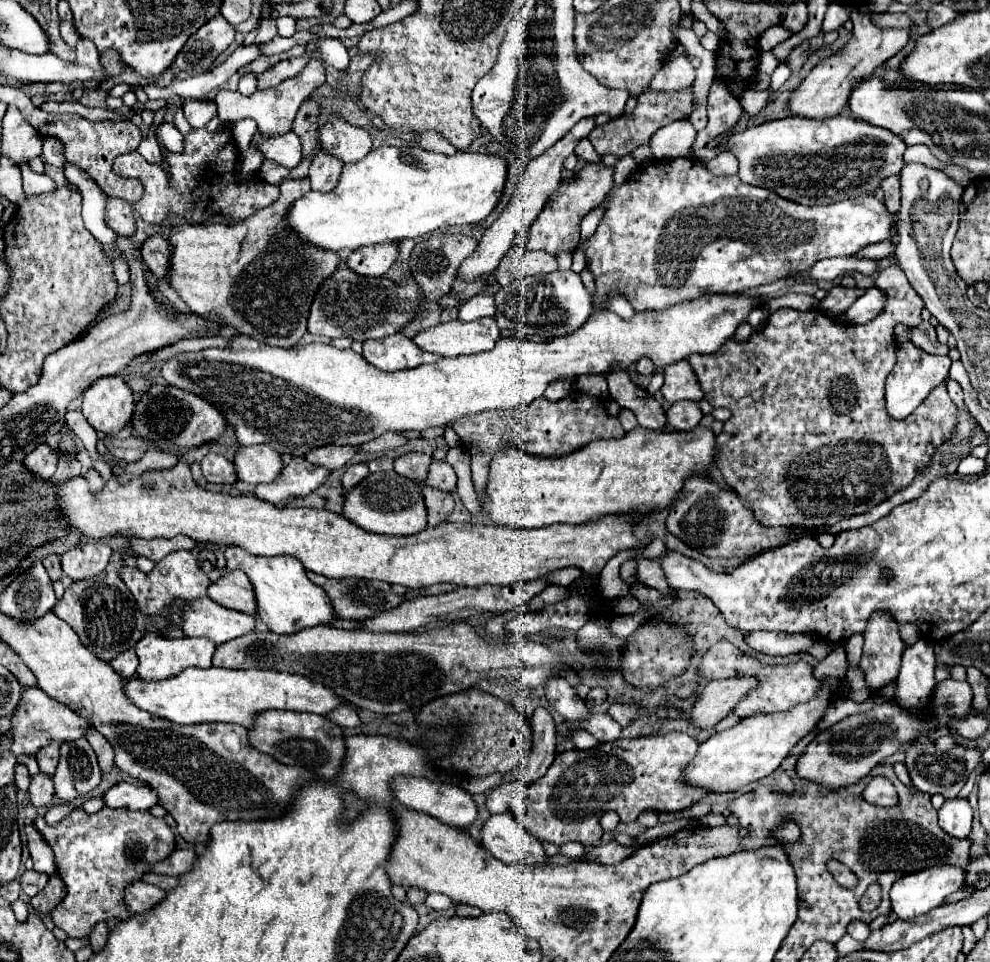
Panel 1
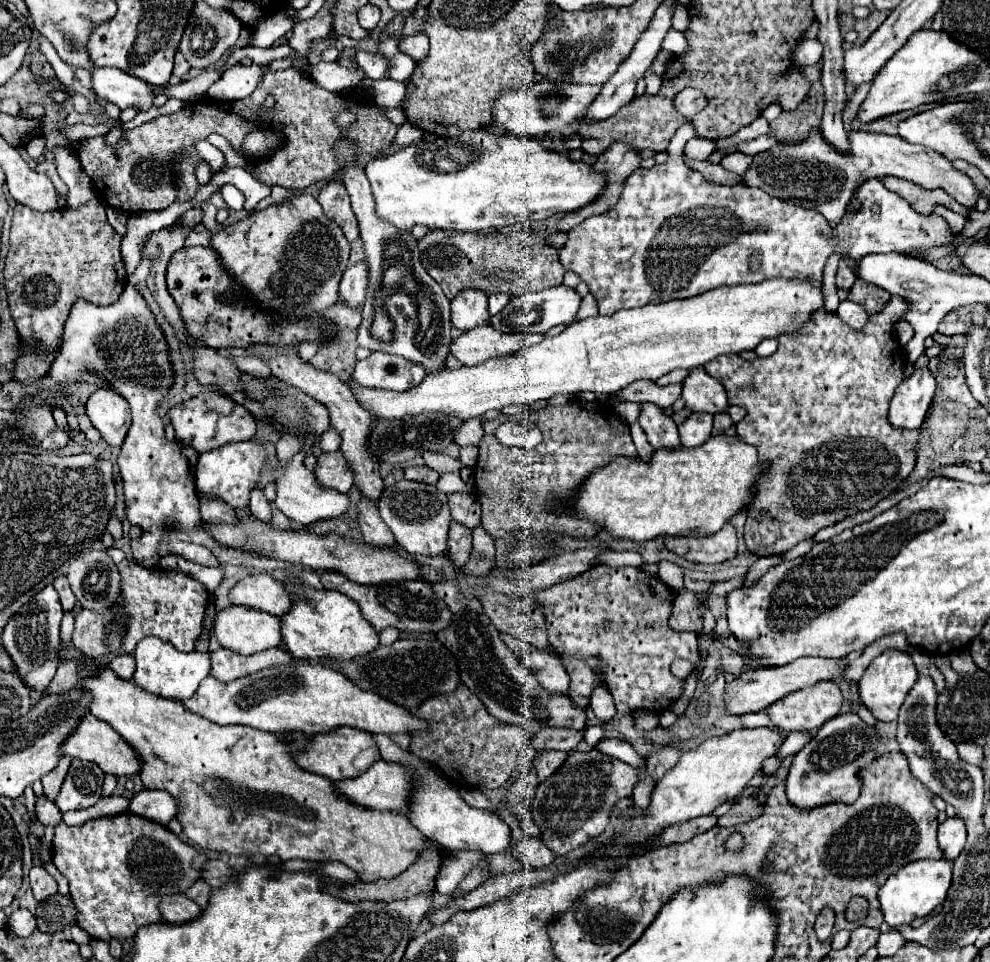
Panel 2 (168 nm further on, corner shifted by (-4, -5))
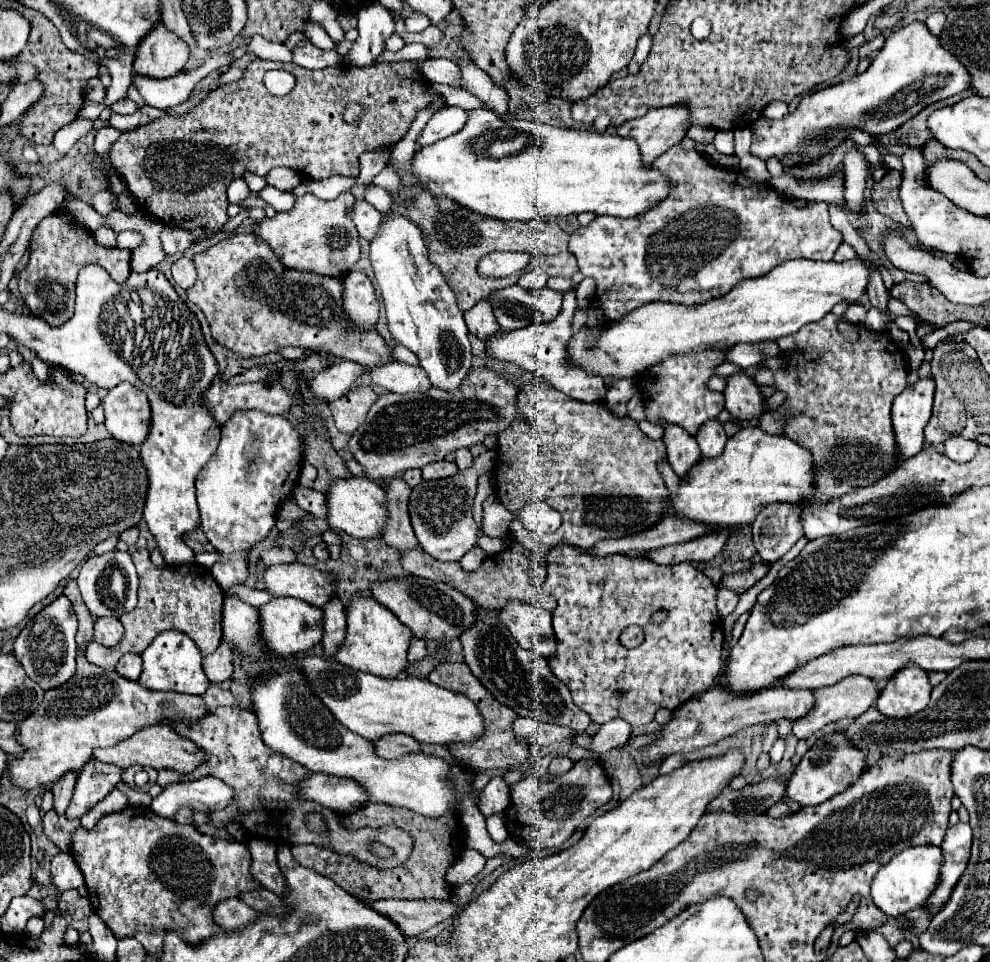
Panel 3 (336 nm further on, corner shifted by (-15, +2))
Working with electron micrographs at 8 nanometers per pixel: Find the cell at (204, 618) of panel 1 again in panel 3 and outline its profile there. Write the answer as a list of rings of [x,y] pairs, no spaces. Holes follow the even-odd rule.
[[[276,597],[270,603],[258,607],[260,613],[260,637],[264,647],[272,655],[296,655],[304,653],[312,645],[322,641],[322,609],[312,607],[300,599],[294,597]]]

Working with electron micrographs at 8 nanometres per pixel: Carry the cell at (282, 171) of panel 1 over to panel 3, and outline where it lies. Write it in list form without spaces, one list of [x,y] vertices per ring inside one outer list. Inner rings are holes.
[[[256,59],[248,65],[242,79],[218,87],[186,115],[164,115],[144,127],[130,131],[128,139],[120,137],[120,141],[110,147],[110,163],[142,211],[156,215],[168,225],[180,225],[184,229],[210,227],[216,231],[228,219],[226,187],[232,179],[242,177],[244,171],[252,171],[264,177],[274,167],[290,167],[312,179],[326,179],[332,175],[356,177],[358,157],[366,151],[400,141],[400,137],[404,137],[412,125],[416,113],[428,107],[434,99],[438,99],[438,95],[428,91],[426,79],[412,61],[368,65],[368,69],[336,65],[312,71],[294,63]],[[270,69],[284,69],[296,77],[296,87],[290,91],[290,95],[268,95],[262,77]],[[348,103],[360,103],[366,107],[364,117],[358,123],[344,123],[342,111]]]

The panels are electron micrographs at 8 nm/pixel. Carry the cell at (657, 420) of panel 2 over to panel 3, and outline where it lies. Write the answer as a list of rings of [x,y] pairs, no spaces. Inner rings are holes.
[[[662,425],[664,427],[664,445],[668,451],[668,463],[676,471],[676,475],[688,473],[688,469],[700,459],[698,443],[688,431],[680,429],[680,425]]]

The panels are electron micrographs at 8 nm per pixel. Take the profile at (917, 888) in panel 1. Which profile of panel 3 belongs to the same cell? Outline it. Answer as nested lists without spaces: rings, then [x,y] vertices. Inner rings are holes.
[[[922,845],[922,847],[904,849],[904,853],[898,853],[888,865],[880,867],[880,871],[876,873],[872,881],[872,899],[890,917],[922,907],[924,901],[932,895],[932,889],[940,885],[938,877],[942,867],[944,867],[944,855],[940,847]]]

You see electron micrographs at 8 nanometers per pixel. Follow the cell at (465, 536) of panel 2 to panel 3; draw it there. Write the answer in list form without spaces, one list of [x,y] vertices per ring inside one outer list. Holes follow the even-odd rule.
[[[478,545],[476,547],[472,547],[462,559],[460,559],[460,565],[462,565],[462,569],[466,569],[466,571],[474,571],[476,567],[480,567],[480,563],[486,559],[486,553],[484,553],[484,549],[480,549]]]

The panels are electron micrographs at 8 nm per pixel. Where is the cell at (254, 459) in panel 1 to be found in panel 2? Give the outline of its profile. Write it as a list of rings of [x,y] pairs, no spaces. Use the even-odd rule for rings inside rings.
[[[297,454],[285,468],[275,468],[275,482],[277,482],[277,500],[275,506],[291,520],[301,522],[305,526],[317,522],[317,520],[331,520],[341,518],[349,510],[349,496],[341,494],[333,488],[325,488],[313,472],[309,472],[303,466],[303,456]]]

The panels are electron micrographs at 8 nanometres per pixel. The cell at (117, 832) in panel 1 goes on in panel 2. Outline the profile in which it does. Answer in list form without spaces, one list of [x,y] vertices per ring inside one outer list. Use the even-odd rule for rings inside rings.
[[[131,812],[87,820],[83,826],[67,826],[61,822],[55,828],[53,838],[53,864],[69,882],[71,898],[77,906],[77,924],[91,938],[105,942],[109,942],[111,938],[123,942],[125,938],[133,938],[137,928],[145,924],[165,922],[159,910],[161,898],[167,894],[183,894],[197,880],[201,880],[205,862],[205,854],[197,852],[171,830]]]

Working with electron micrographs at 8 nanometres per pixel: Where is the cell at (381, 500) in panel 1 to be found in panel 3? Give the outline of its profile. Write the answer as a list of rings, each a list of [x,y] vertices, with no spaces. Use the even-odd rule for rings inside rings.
[[[484,451],[474,457],[472,467],[466,471],[458,471],[452,477],[436,479],[436,481],[420,481],[410,493],[410,519],[416,533],[418,543],[426,553],[430,553],[438,561],[460,561],[464,553],[468,553],[476,545],[478,527],[472,519],[472,503],[476,495],[476,481],[480,475],[488,473],[494,467],[494,451]]]

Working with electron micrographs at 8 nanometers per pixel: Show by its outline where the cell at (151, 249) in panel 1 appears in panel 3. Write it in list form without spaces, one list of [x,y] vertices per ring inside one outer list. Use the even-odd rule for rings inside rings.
[[[252,233],[226,237],[204,253],[194,255],[192,263],[198,271],[198,277],[196,283],[186,289],[188,301],[196,303],[202,309],[210,325],[212,339],[240,357],[260,357],[266,353],[274,353],[280,347],[294,345],[318,351],[322,355],[356,361],[360,365],[366,365],[368,369],[386,361],[394,361],[392,349],[384,345],[384,339],[376,331],[354,327],[352,321],[348,321],[348,315],[344,313],[342,283],[338,279],[286,269],[272,253],[272,249],[266,243],[258,241]]]

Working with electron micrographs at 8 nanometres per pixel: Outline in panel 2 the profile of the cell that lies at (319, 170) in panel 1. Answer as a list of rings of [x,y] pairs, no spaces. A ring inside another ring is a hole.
[[[329,182],[319,194],[319,204],[323,206],[325,216],[339,224],[349,242],[359,236],[359,226],[349,204],[349,194],[341,182]]]

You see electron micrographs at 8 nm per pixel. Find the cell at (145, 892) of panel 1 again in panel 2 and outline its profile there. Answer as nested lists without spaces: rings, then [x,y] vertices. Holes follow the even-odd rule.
[[[175,894],[175,896],[165,896],[165,900],[161,900],[161,912],[169,924],[185,924],[201,916],[203,910],[187,896]]]

